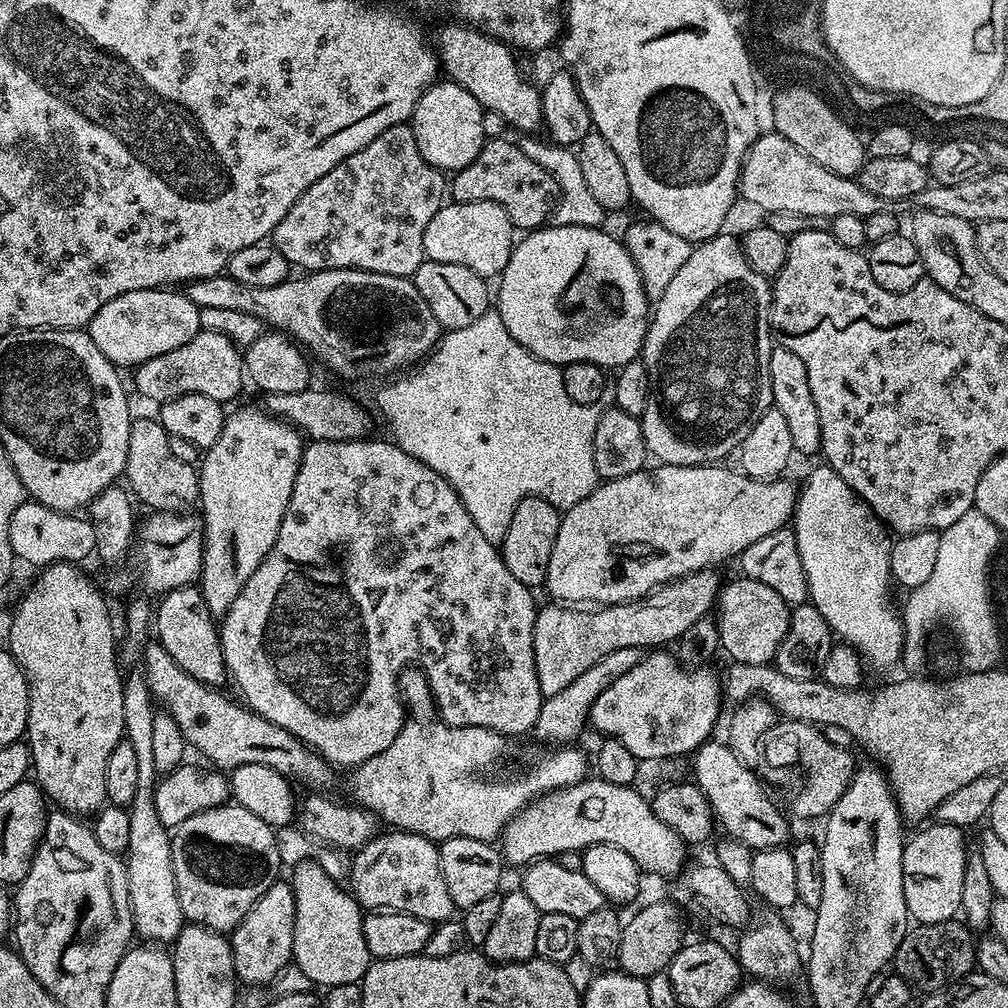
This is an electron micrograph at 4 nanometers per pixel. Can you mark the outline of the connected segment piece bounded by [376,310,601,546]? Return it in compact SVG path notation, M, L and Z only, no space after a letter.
M489 310L482 314L482 318L470 322L470 326L445 331L441 335L440 343L411 371L389 379L385 383L388 385L376 392L376 408L384 415L384 420L388 423L389 430L392 431L390 436L394 443L402 450L406 450L406 454L418 458L418 462L430 466L430 470L442 474L442 478L446 478L446 482L450 482L450 486L454 486L454 490L458 494L458 498L462 498L466 510L470 510L470 518L474 518L474 526L478 526L478 530L482 530L482 534L486 534L488 541L499 546L508 532L510 518L514 518L514 510L518 506L518 502L522 502L522 498L537 496L558 509L567 510L578 502L582 502L582 498L586 498L596 489L598 477L594 466L594 430L598 430L601 408L599 404L574 402L574 398L570 398L570 394L566 394L566 385L562 383L563 377L563 371L557 365L540 360L534 354L530 354L530 350L526 350L521 344L514 342L514 338L510 338L510 330L506 330L506 322L502 322L500 313Z

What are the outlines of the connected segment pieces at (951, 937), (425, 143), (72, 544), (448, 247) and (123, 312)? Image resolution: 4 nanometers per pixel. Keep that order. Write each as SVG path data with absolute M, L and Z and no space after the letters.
M956 918L909 927L894 961L895 975L901 976L913 989L920 991L921 988L924 994L941 991L963 980L975 968L976 940L973 929Z
M444 78L431 84L422 98L418 98L410 121L414 142L418 142L422 158L445 174L455 174L470 166L470 162L478 158L486 139L482 130L485 111L470 90L453 84L451 80Z
M31 498L25 499L10 518L10 542L19 559L21 556L26 563L39 566L84 562L80 560L88 555L91 557L96 550L96 535L91 520L80 514L56 512Z
M455 202L445 203L443 208L430 218L424 235L424 255L434 262L454 262L454 266L466 266L474 274L485 278L499 277L510 262L514 247L514 225L494 202Z
M147 288L134 290L106 302L98 314L86 326L88 337L110 358L117 369L135 369L137 364L150 358L158 358L158 354L170 354L170 350L178 350L178 346L186 346L190 338L194 338L202 330L199 324L200 307L180 290L161 290Z

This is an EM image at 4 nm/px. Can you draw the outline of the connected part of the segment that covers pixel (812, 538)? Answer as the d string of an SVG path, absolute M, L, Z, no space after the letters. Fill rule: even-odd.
M816 468L801 483L796 499L796 511L790 521L796 536L798 558L806 570L808 600L826 618L833 633L849 648L856 649L865 665L897 664L904 650L904 622L901 613L890 604L889 589L894 586L890 570L890 550L893 537L882 521L872 513L872 507L854 491L833 468Z

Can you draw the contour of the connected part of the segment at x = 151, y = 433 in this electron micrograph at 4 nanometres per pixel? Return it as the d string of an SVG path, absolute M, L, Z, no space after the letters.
M133 419L124 476L126 481L128 480L127 487L130 489L131 495L139 503L141 500L148 510L183 513L185 510L191 509L188 507L191 504L193 507L200 499L198 472L193 465L180 461L170 450L168 437L168 432L160 425L159 419Z

